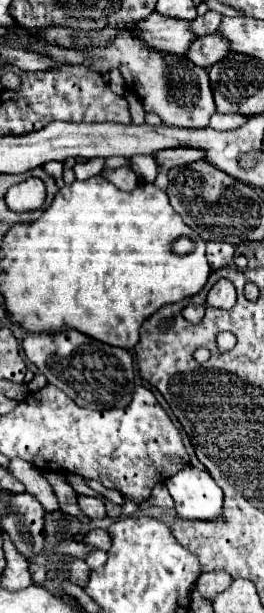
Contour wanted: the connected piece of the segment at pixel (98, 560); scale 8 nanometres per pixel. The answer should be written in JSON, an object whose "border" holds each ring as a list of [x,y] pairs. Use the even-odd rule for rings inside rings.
{"border":[[[94,549],[94,551],[88,555],[86,563],[90,565],[90,569],[98,569],[98,567],[102,567],[102,565],[106,563],[106,559],[108,559],[108,555],[106,555],[104,551],[100,551],[100,549]]]}

